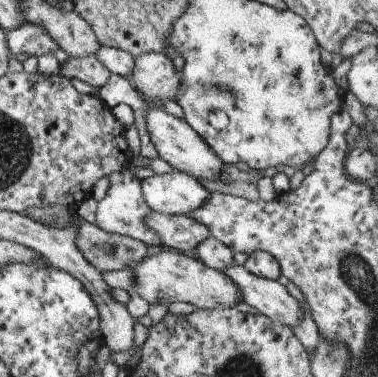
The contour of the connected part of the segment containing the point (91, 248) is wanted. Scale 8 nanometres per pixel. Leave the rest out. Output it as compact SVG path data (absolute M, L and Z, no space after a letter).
M76 213L69 224L73 222L76 225L75 246L82 257L99 272L132 268L152 251L144 242L108 233L100 226L85 221Z

